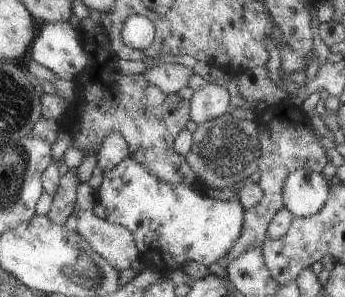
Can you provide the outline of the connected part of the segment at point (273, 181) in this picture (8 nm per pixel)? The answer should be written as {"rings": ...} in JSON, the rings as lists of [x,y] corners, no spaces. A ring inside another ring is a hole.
{"rings":[[[283,99],[273,106],[267,105],[255,119],[262,142],[259,169],[261,177],[258,183],[263,187],[265,197],[255,208],[246,211],[245,226],[239,242],[226,257],[223,257],[223,260],[218,262],[225,269],[247,249],[255,244],[264,245],[267,241],[271,221],[281,209],[286,207],[284,188],[289,175],[297,172],[299,168],[322,172],[323,167],[329,162],[326,151],[328,144],[319,136],[319,131],[313,127],[310,119],[306,118],[301,109],[292,105],[291,99]]]}

